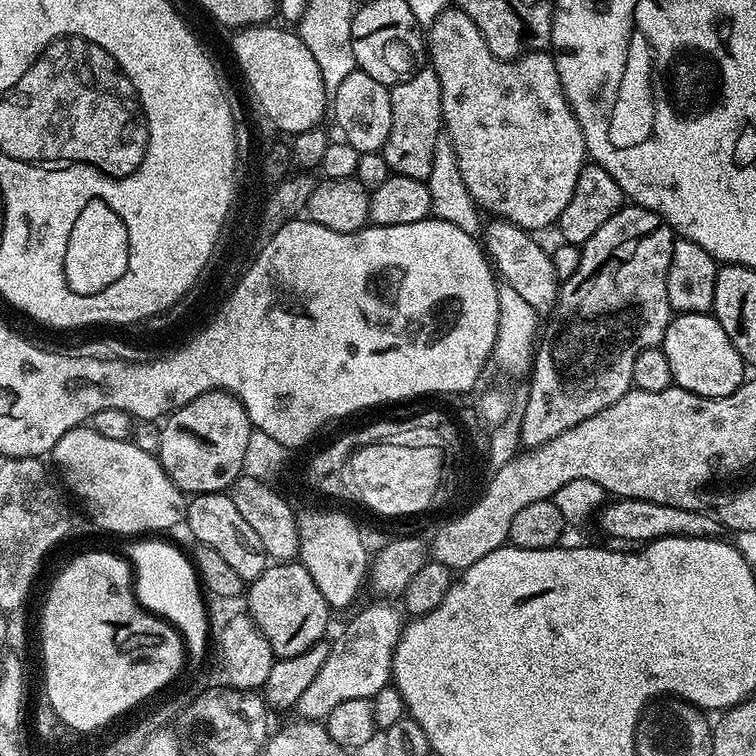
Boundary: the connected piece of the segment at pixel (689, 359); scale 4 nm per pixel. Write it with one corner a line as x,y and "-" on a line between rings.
682,312
673,315
666,326
662,345
666,359
670,361
670,374
675,387
690,390
702,398
726,398
745,383
746,365
734,350
734,342
726,338
726,330
716,317
707,312

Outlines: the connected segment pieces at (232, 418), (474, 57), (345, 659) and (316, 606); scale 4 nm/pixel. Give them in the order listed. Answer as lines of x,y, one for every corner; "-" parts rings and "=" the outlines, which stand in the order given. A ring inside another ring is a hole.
213,390
177,408
163,421
160,433
160,464
184,494
224,492
243,473
246,442
253,431
237,396
=
451,6
445,8
443,14
427,29
426,56
427,59
432,59
429,60
430,66
438,74
438,86
442,86
442,114
444,115
442,128
454,146
454,154
458,158
458,170
462,172
462,182
466,182
466,190
470,190
470,198
474,198
477,209
485,213
492,212
488,214
501,220
509,220
511,224
516,224
519,228
527,228
533,234
539,233
539,228
548,228
551,224
553,227
559,221
562,210
566,210
567,204
570,203
570,194
574,194
574,186
578,186
578,174
584,169
588,156
582,126
578,126
578,118
573,114
568,99
564,97
555,59
547,51
542,51
528,52
516,60
500,60
490,50
490,46
486,46
478,26
470,22
465,12
459,12
457,8
=
372,602
368,604
344,629
340,637
331,641
326,662
318,670
314,682
306,686
302,698
294,705
294,712
299,719
327,721
330,710
342,702
351,702
353,698
371,700
378,690
389,687
392,678
392,659
394,650
400,641
400,634
406,623
401,609
392,602
=
272,562
268,569
257,580
251,581
246,588
246,601
248,600
247,615
262,630
266,642
270,642
270,650
276,658
294,658
294,654
302,654
310,650
318,641
325,639
324,631
328,628
328,615
330,609
326,598
322,598
318,586
314,586
314,578
299,562

